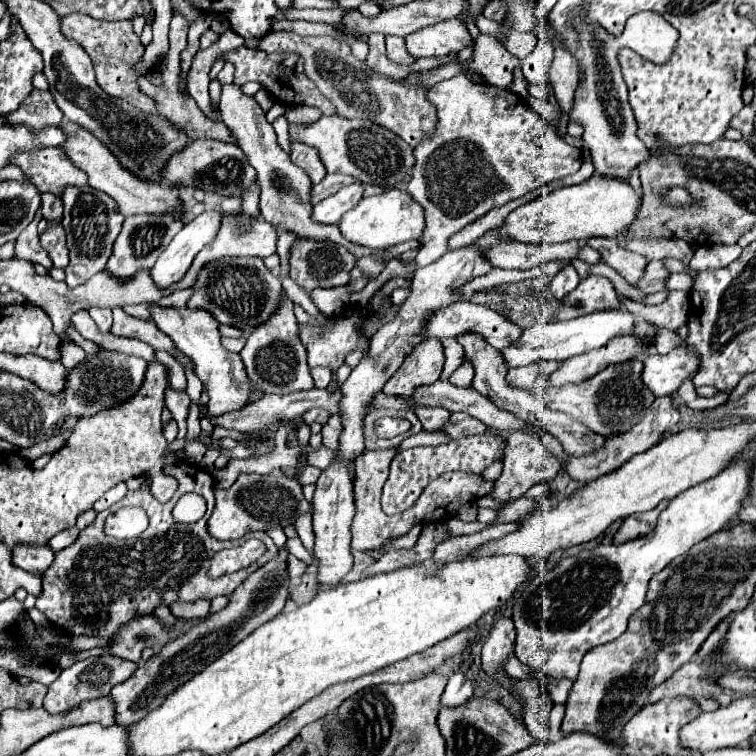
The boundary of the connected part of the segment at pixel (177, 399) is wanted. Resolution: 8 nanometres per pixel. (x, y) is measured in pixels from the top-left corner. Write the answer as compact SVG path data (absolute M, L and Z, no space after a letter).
M169 389L165 393L165 405L171 411L171 415L177 419L178 435L177 439L181 439L187 434L187 409L189 409L191 399L187 397L187 393L177 393L173 389Z

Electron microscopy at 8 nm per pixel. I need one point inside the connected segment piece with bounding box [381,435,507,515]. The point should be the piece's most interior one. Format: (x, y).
(407, 477)

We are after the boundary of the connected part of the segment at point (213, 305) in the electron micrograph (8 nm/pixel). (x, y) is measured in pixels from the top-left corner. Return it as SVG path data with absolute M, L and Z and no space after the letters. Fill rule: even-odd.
M225 257L201 269L199 281L195 283L195 295L189 299L187 307L207 309L219 323L233 323L245 333L251 333L257 323L265 321L277 309L279 293L281 281L265 267L261 257Z

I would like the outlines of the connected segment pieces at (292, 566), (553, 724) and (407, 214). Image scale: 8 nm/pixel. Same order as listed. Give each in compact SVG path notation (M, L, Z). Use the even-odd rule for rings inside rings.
M289 555L289 563L287 563L287 571L289 571L289 577L301 577L303 571L305 571L305 563L299 561L295 555Z
M554 704L549 717L549 741L558 741L563 737L561 724L565 715L565 705Z
M387 189L381 195L365 197L357 207L345 213L339 221L339 229L351 243L371 249L387 249L409 239L421 239L425 231L425 209L421 209L405 189Z

